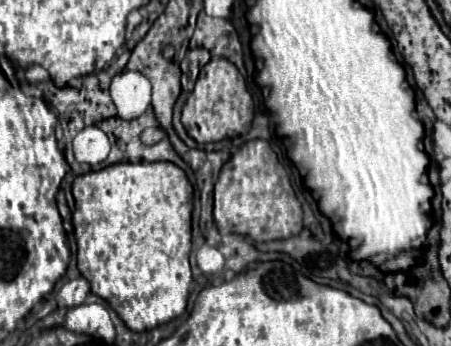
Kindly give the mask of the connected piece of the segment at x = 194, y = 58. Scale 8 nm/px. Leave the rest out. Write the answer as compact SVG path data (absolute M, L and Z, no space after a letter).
M204 48L190 49L187 58L189 60L188 75L193 81L196 81L201 68L211 59L210 52Z

